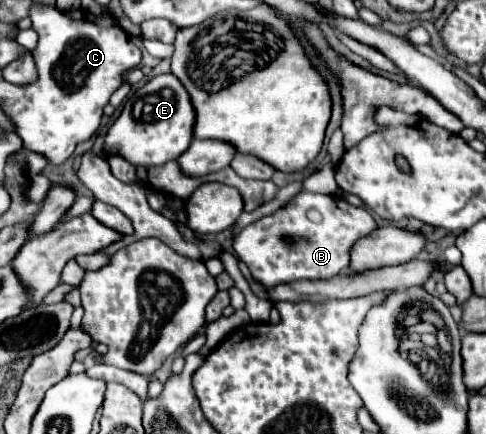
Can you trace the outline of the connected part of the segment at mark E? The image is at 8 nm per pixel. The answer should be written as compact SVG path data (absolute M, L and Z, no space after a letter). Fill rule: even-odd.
M167 74L167 82L157 76L155 84L149 82L135 90L123 104L121 116L113 122L105 138L105 152L119 154L133 166L161 166L169 160L177 160L193 140L195 112L189 92L177 80L177 76Z

